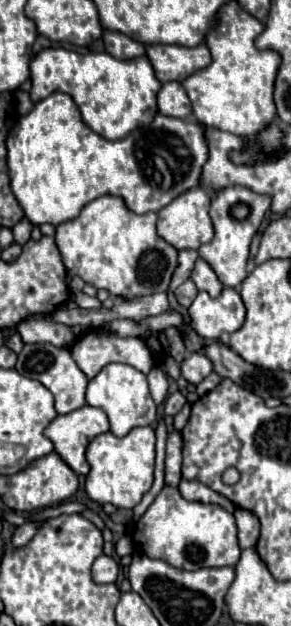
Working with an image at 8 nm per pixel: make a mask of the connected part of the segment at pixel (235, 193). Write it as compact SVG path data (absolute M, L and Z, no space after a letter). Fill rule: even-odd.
M229 186L225 190L221 190L217 196L213 196L209 216L215 226L215 238L199 248L199 256L213 268L213 272L217 274L217 278L223 286L233 288L233 286L241 284L243 278L247 276L245 264L249 258L249 246L251 246L251 240L253 240L255 232L259 230L261 220L267 210L269 210L269 196L255 194L249 188Z

